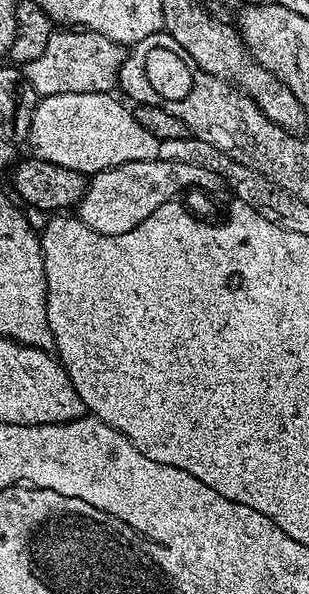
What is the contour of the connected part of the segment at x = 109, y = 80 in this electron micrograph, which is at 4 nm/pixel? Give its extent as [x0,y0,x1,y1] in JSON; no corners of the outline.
[22,28,125,96]

